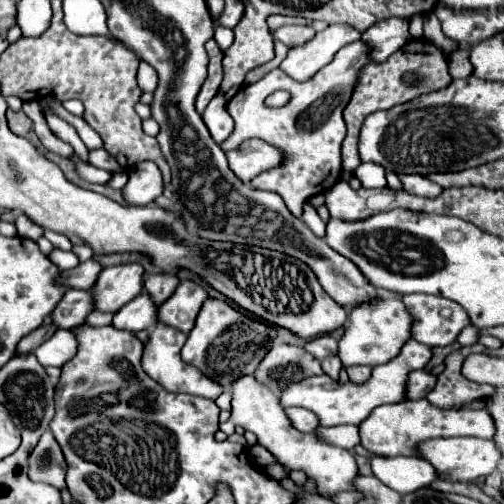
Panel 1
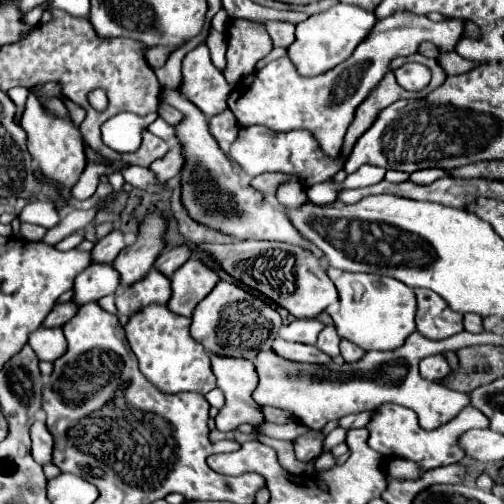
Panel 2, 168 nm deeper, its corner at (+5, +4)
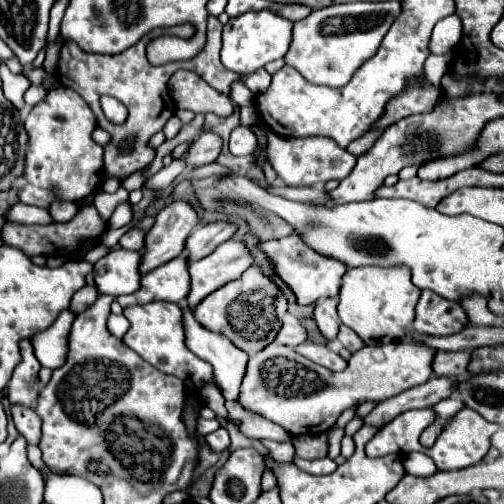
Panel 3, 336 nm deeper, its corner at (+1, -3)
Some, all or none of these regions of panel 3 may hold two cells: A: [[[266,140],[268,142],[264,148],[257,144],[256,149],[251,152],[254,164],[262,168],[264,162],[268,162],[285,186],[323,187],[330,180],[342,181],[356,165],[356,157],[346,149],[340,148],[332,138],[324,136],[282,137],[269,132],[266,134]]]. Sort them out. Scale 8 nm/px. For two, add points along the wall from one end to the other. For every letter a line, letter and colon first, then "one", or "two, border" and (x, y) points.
A: one

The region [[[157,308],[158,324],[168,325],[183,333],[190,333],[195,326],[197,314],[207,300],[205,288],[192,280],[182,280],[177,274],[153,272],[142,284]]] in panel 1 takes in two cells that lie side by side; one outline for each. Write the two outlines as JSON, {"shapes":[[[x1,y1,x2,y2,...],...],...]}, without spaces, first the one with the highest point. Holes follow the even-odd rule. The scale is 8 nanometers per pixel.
{"shapes":[[[155,271,144,280,142,292,149,295,155,306,160,306,170,295,173,295,180,282,177,274,164,274]],[[182,280,173,295,158,306,158,324,190,333,203,302,208,299,207,295,203,286,196,285,192,280]]]}

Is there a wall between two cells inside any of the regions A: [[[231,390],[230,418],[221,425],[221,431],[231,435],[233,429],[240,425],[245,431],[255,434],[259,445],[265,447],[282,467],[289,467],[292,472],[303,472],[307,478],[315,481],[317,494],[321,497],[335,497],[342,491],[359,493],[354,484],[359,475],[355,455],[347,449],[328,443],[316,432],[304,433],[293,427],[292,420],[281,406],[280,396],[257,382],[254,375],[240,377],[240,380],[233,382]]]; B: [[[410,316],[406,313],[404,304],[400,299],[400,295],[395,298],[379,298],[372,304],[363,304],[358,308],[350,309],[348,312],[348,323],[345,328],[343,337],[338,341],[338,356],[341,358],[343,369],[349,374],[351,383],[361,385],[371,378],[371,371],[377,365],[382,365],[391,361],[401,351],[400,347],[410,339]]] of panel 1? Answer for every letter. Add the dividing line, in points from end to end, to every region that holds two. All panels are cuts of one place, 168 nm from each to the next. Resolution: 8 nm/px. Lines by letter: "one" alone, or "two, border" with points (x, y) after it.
A: one
B: two, border (372, 368), (367, 364), (360, 364), (351, 365), (346, 369)

